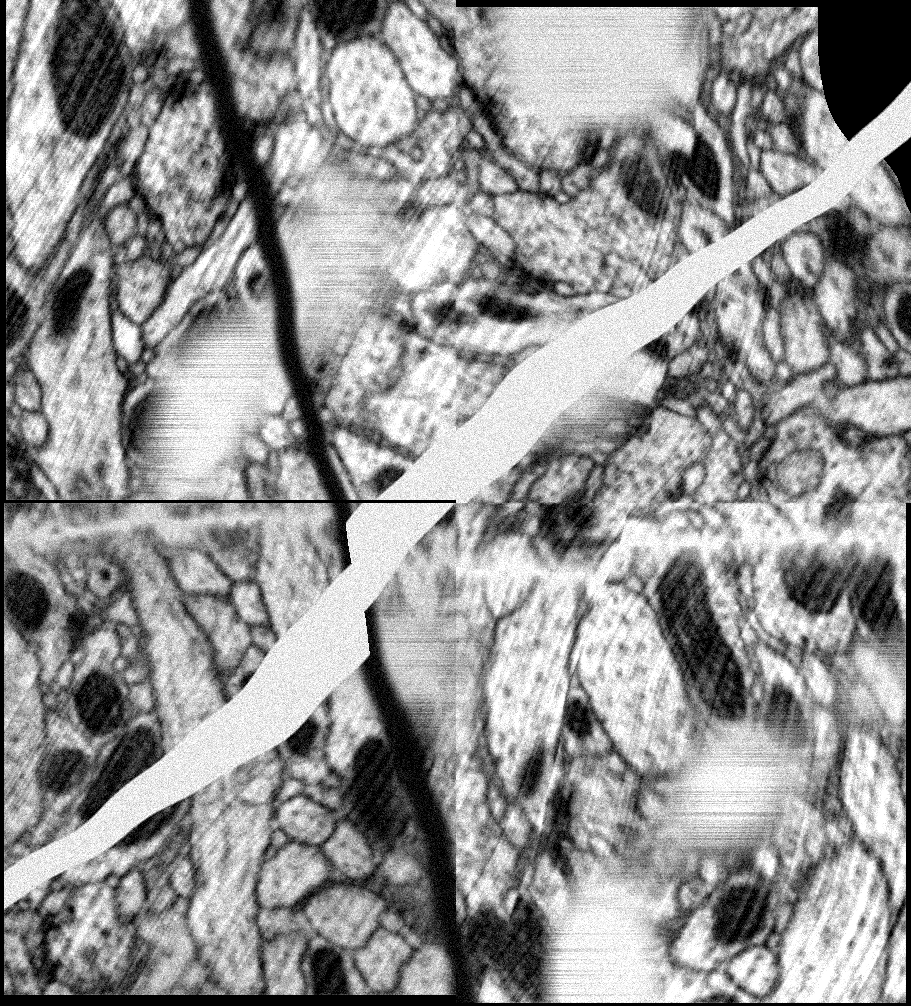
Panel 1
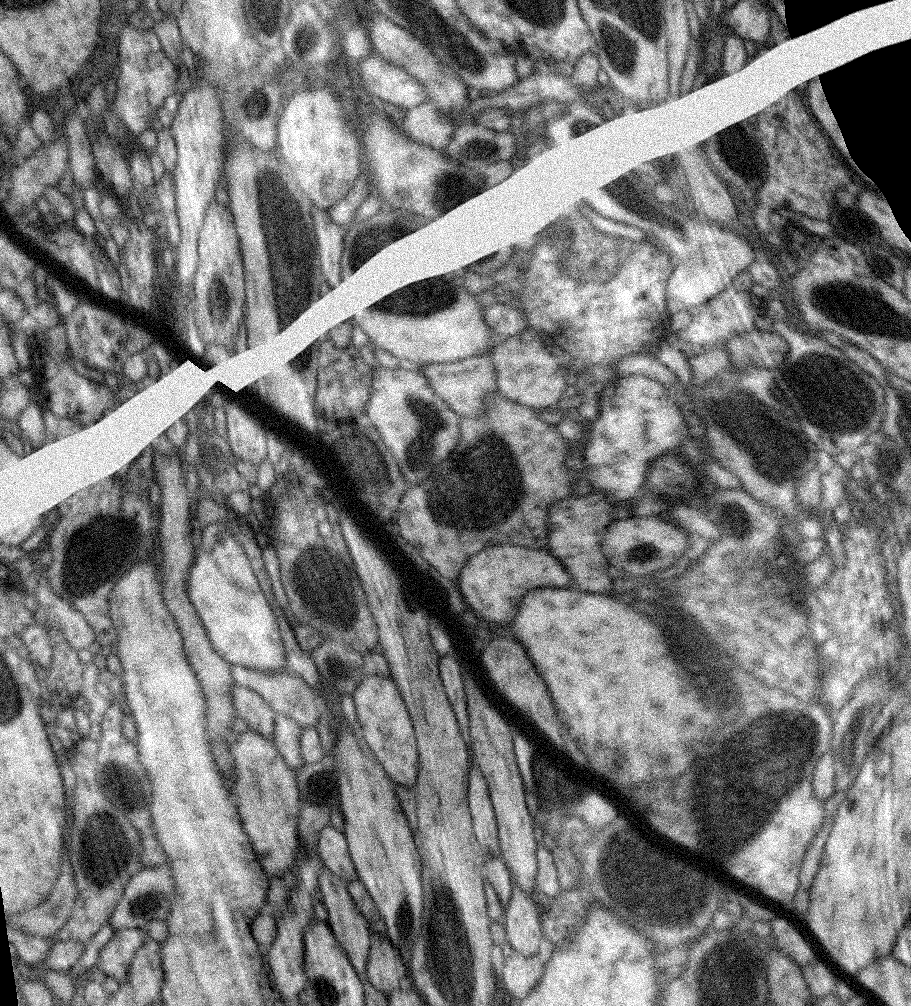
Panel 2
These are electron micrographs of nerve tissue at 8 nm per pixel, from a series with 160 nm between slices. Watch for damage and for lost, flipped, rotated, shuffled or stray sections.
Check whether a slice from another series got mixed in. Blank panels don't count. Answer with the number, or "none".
none

